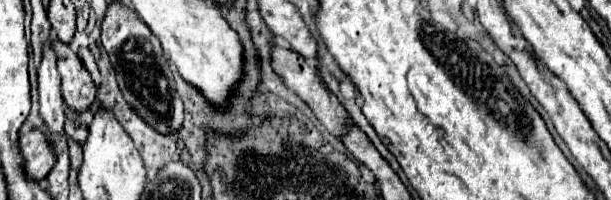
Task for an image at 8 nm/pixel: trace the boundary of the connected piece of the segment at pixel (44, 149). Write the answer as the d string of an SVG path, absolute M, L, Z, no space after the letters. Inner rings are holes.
M29 130L19 138L21 152L25 158L25 172L31 180L43 180L55 166L53 146L47 142L41 130Z

